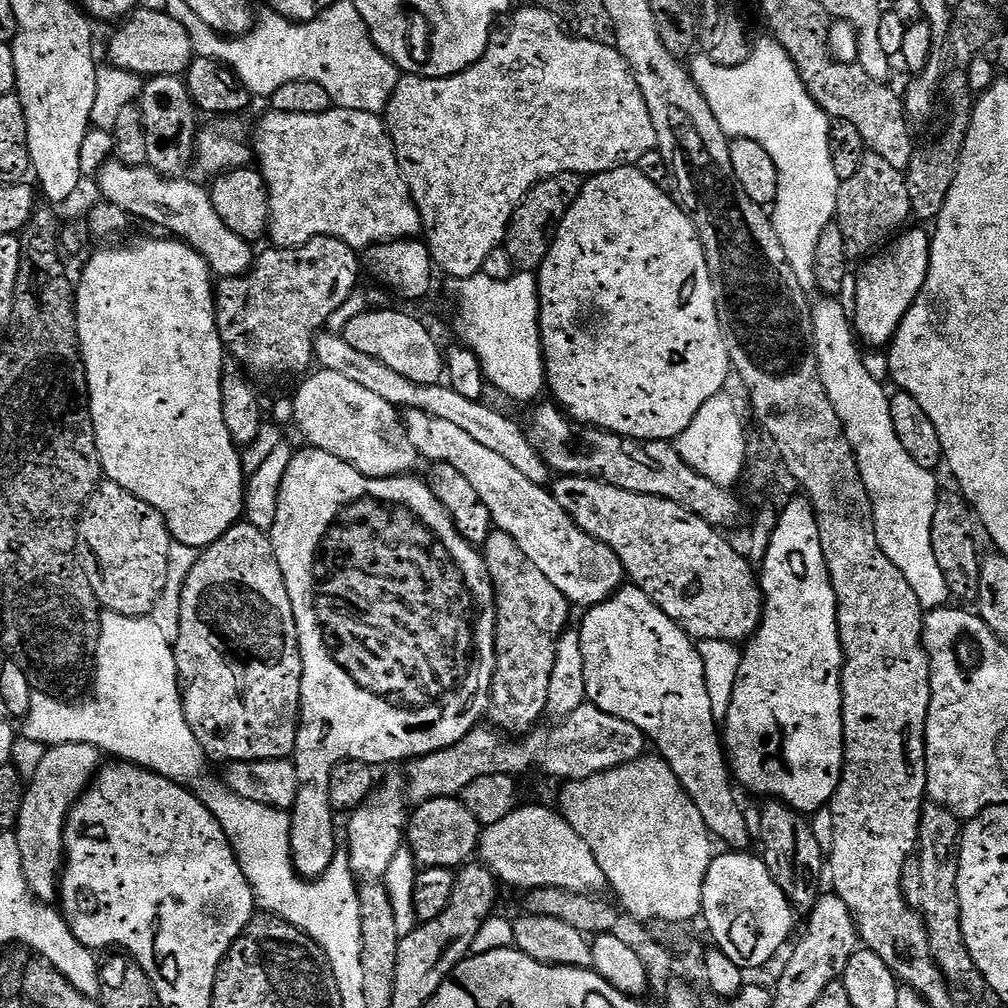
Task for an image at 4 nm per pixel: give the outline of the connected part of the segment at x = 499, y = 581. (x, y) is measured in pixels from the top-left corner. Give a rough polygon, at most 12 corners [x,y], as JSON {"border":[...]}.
{"border":[[493,530],[487,715],[504,734],[545,719],[570,601]]}

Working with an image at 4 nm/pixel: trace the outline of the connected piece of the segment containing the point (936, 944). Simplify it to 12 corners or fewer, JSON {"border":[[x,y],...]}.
{"border":[[920,811],[918,911],[957,993],[986,985],[962,938],[960,817]]}

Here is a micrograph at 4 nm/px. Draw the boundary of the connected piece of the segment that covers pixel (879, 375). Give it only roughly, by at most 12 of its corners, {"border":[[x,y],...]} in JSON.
{"border":[[812,309],[820,381],[870,494],[879,548],[926,610],[938,495],[894,434],[890,362],[850,312]]}

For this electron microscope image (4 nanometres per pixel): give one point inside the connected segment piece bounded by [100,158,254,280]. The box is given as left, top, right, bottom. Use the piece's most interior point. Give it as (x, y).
(185, 209)

